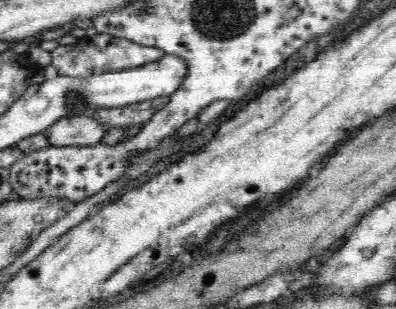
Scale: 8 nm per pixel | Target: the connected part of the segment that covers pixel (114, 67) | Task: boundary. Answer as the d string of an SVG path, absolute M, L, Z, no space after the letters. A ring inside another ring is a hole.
M98 33L90 38L79 38L78 42L72 45L59 44L59 46L55 47L50 53L52 55L52 65L58 70L58 75L81 77L83 79L87 79L87 77L91 75L101 75L102 73L123 71L139 67L146 63L157 61L165 55L163 50L159 50L156 47L144 46L143 44L135 43L127 38L118 38L107 33Z

